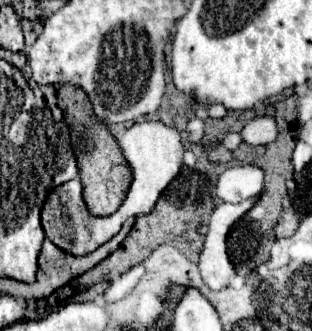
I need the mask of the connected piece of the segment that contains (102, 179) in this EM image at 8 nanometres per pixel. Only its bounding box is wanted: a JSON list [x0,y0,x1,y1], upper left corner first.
[56,84,126,216]

